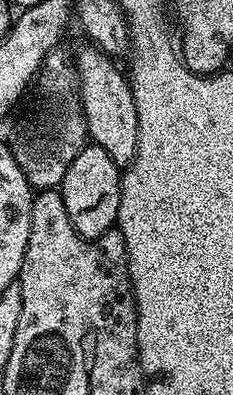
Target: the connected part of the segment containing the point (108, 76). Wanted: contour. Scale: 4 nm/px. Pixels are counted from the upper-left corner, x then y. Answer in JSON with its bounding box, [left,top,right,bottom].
[74,45,138,169]

